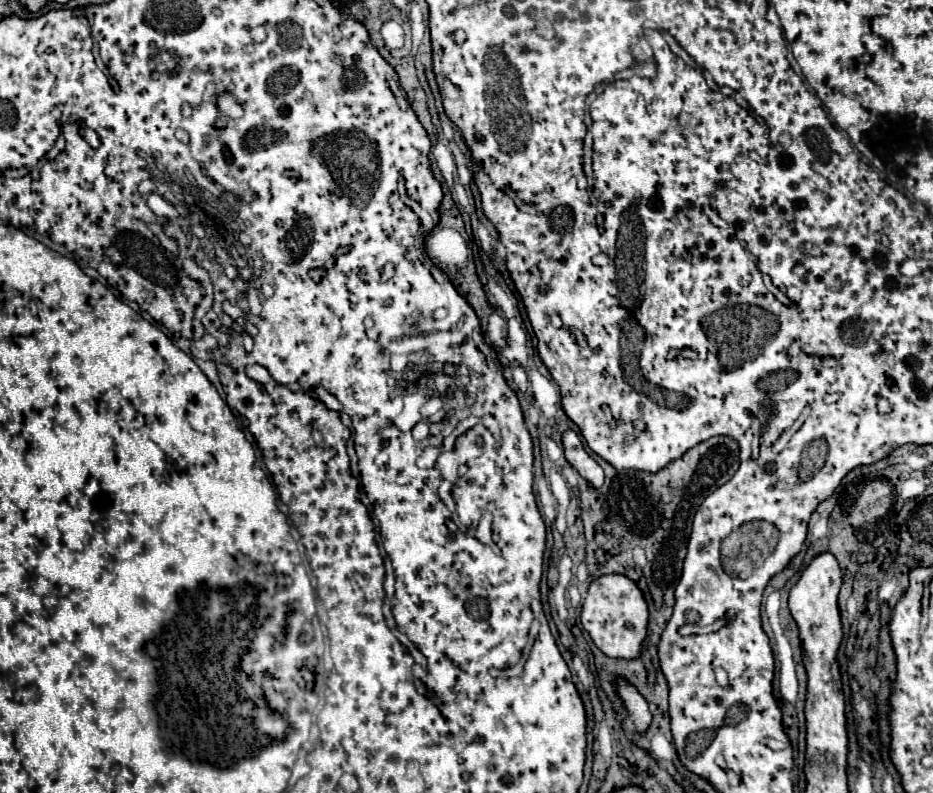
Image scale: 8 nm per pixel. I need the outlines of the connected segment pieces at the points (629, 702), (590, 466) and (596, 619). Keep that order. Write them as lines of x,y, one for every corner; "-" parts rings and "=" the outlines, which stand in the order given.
624,677
616,679
616,693
622,699
628,713
628,719
636,727
636,733
646,733
652,723
652,713
648,709
646,699
=
564,431
562,433
562,445
564,445
564,453
566,453
566,461
580,473
580,477
584,477
588,481
588,485
592,487
602,487
604,483
604,471
602,467
584,451
584,445
578,437
578,433
574,431
=
604,575
594,579
588,587
580,621
594,645
610,657
634,659
640,653
640,643
646,637
648,627
648,607
638,585
624,575

